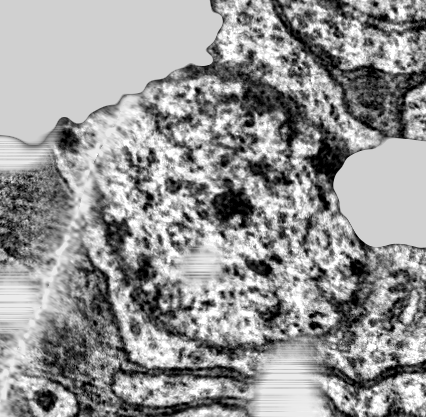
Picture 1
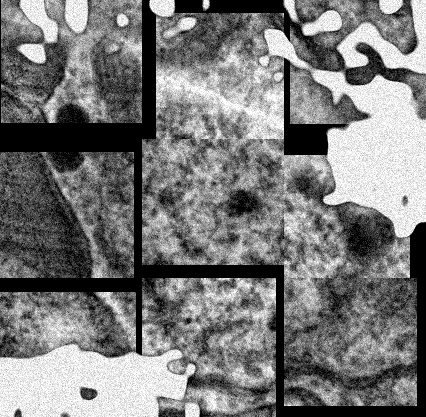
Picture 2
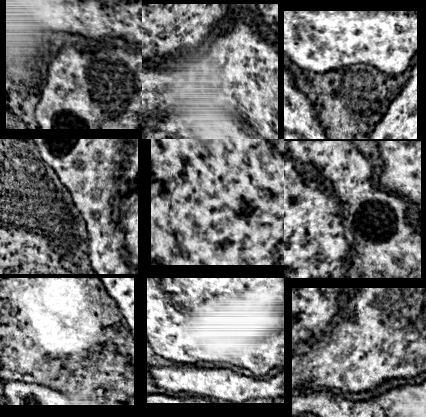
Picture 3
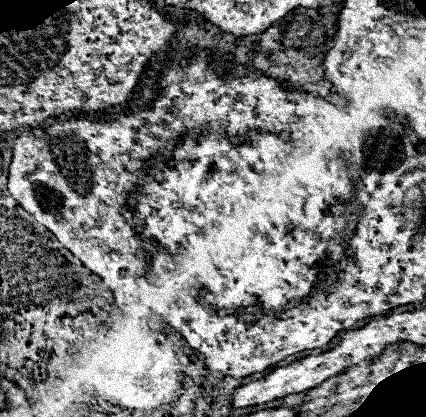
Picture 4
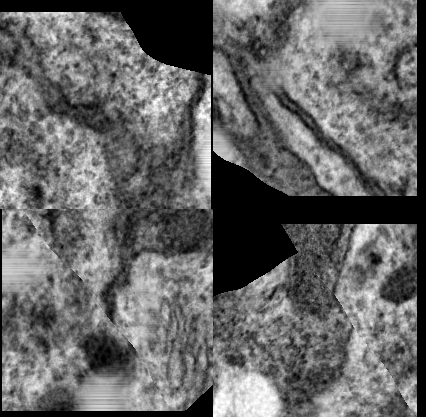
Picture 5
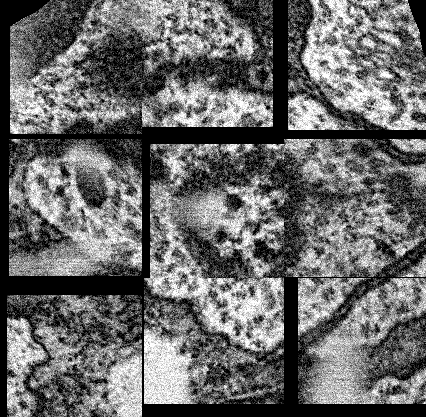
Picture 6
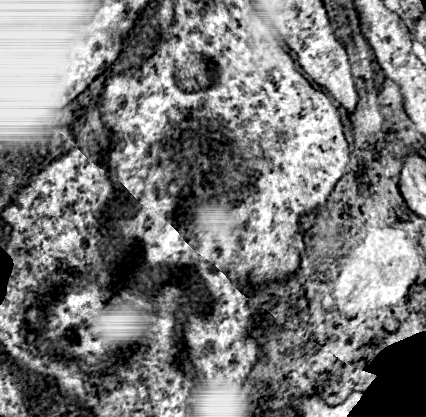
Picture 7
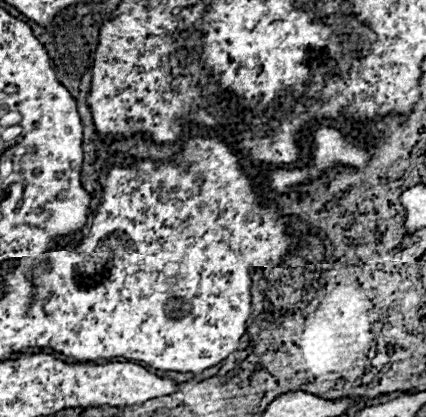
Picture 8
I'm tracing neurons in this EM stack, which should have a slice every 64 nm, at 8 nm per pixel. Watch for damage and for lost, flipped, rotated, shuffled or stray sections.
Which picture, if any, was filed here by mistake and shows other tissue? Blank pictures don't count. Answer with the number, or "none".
none

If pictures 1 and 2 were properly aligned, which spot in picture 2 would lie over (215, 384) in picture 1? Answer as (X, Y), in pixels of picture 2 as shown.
(211, 397)

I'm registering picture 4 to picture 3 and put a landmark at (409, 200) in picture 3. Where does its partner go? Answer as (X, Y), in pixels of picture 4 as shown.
(410, 110)

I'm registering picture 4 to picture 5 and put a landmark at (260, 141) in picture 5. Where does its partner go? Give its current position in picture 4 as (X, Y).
(293, 410)

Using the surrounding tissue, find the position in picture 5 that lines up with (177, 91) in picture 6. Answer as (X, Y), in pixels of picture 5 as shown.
(83, 156)

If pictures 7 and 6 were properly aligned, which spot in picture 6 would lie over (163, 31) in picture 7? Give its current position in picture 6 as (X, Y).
(358, 164)

